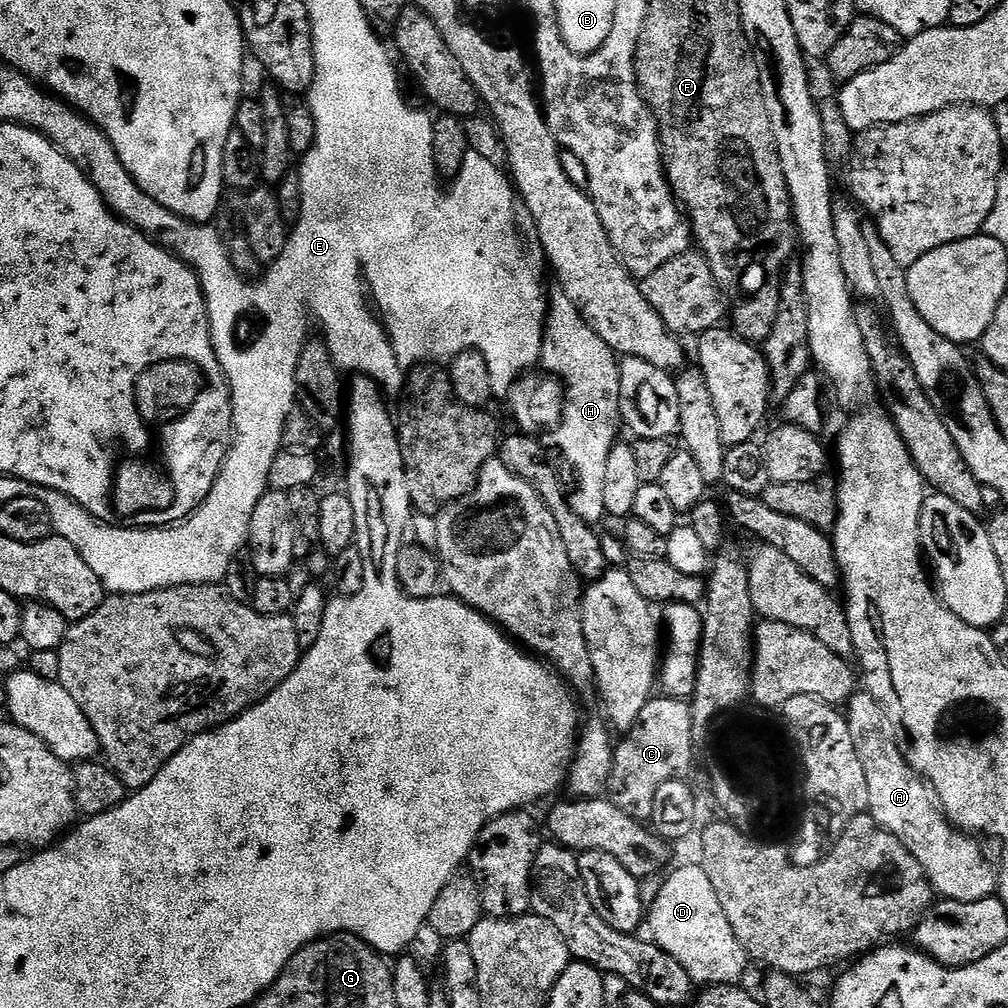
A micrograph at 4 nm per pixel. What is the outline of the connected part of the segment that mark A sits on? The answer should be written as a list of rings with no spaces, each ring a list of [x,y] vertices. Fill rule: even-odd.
[[[866,690],[857,691],[846,705],[850,738],[858,750],[858,762],[866,773],[867,811],[891,836],[902,842],[905,853],[917,860],[937,897],[958,902],[978,902],[998,888],[998,872],[988,865],[979,839],[959,829],[944,815],[931,787],[908,764],[890,731],[884,707]]]

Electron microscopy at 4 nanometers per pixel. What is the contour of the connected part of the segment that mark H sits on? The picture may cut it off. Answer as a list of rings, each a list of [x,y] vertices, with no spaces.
[[[553,291],[554,294],[546,304],[544,317],[544,345],[540,351],[540,364],[547,375],[555,378],[564,390],[564,409],[562,418],[551,433],[552,440],[556,443],[556,452],[560,460],[568,469],[563,469],[562,476],[566,481],[570,510],[578,514],[588,524],[599,525],[600,519],[605,519],[604,503],[602,497],[606,494],[606,461],[610,458],[610,450],[618,442],[616,436],[622,432],[620,418],[620,360],[618,353],[582,318],[578,306],[570,302],[570,298],[564,292]]]

